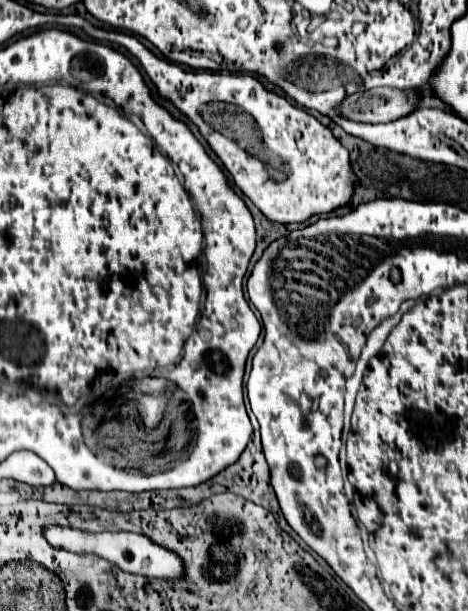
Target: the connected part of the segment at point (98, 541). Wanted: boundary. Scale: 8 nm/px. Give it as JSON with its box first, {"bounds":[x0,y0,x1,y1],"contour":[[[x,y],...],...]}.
{"bounds":[45,526,183,580],"contour":[[[49,526],[45,530],[45,538],[53,544],[53,546],[61,546],[65,550],[73,550],[77,554],[89,552],[89,554],[97,554],[113,564],[117,564],[121,570],[125,572],[133,572],[133,574],[141,574],[141,576],[155,576],[155,578],[165,578],[165,580],[173,580],[183,576],[183,562],[177,554],[153,544],[147,536],[143,534],[133,534],[133,532],[101,532],[101,534],[91,534],[91,532],[83,532],[83,530],[73,530],[73,528],[61,528],[61,526]]]}

